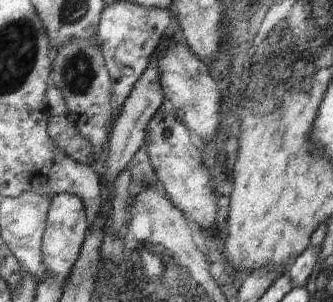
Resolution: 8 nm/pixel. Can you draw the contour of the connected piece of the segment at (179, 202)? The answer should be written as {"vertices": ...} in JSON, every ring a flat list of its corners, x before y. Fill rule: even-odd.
{"vertices":[[163,109,163,111,159,111,159,115,155,115,148,131,149,137,146,139,146,148,162,188,170,197,170,201,175,204,175,207,187,214,187,220,194,232,203,233,201,229,209,227,213,221,215,205,213,205,209,175,199,163,199,153,191,143,191,137,187,133,186,126,177,119,175,113,165,115,165,109]]}

